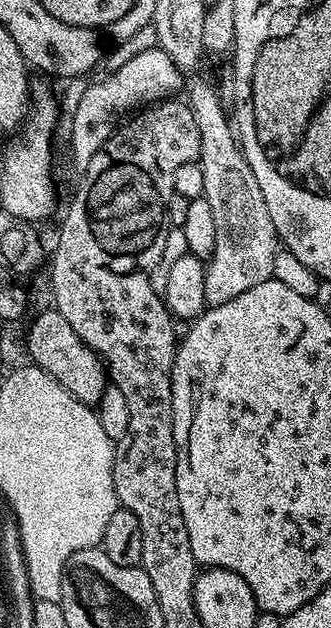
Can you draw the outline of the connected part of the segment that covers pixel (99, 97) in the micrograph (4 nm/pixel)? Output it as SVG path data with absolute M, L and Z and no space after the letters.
M151 45L145 53L129 57L129 61L121 65L121 69L102 77L104 79L100 83L92 82L85 91L85 97L76 112L73 136L67 144L71 150L71 163L79 173L86 171L89 161L93 161L95 154L107 144L124 117L130 116L136 109L146 108L174 96L171 94L179 87L181 72L173 65L169 53Z

